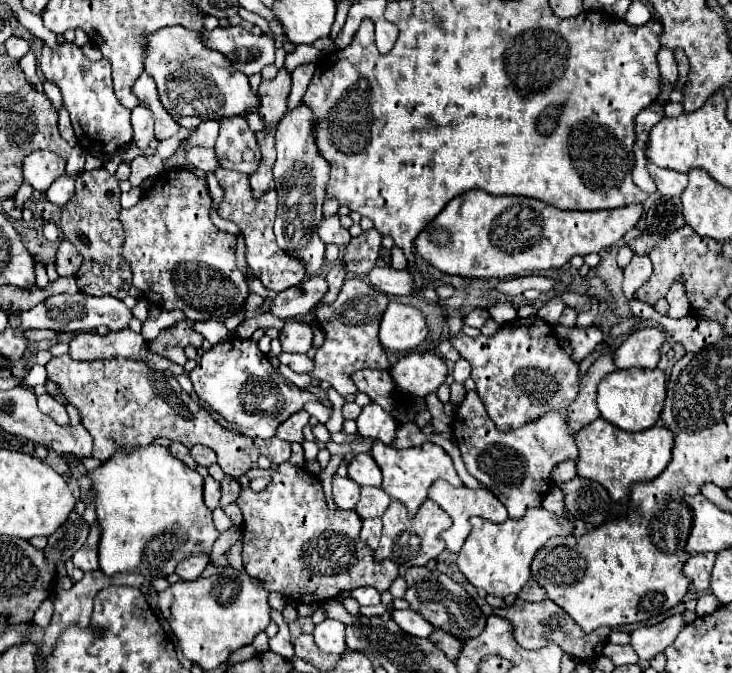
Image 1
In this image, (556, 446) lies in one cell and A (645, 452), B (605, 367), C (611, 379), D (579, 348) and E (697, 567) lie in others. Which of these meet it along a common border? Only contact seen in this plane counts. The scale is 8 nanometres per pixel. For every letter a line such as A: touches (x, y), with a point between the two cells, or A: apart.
A: touches (576, 447)
B: touches (569, 422)
C: apart
D: apart
E: apart

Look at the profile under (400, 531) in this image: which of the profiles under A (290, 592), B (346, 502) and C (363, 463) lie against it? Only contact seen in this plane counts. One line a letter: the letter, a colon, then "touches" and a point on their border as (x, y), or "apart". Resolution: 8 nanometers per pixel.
A: touches (388, 559)
B: apart
C: apart

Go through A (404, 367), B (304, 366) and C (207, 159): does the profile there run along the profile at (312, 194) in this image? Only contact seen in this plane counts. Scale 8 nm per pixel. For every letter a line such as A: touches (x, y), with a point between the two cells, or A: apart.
A: apart
B: apart
C: apart

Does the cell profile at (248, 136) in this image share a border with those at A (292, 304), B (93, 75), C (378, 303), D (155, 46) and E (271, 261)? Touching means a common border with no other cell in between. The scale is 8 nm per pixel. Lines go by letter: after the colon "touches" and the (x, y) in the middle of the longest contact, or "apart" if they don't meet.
A: apart
B: apart
C: apart
D: touches (232, 116)
E: touches (234, 169)

